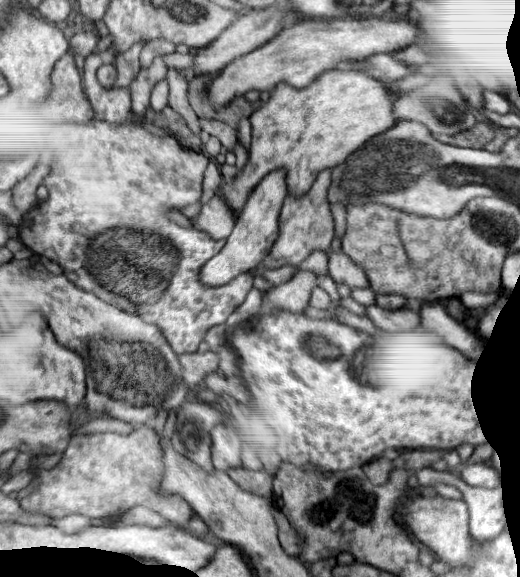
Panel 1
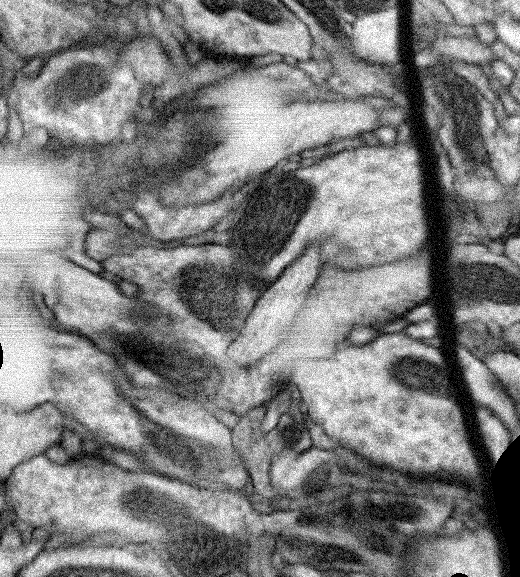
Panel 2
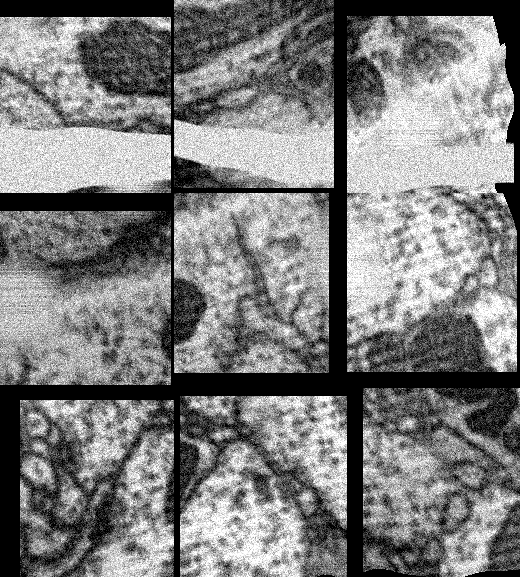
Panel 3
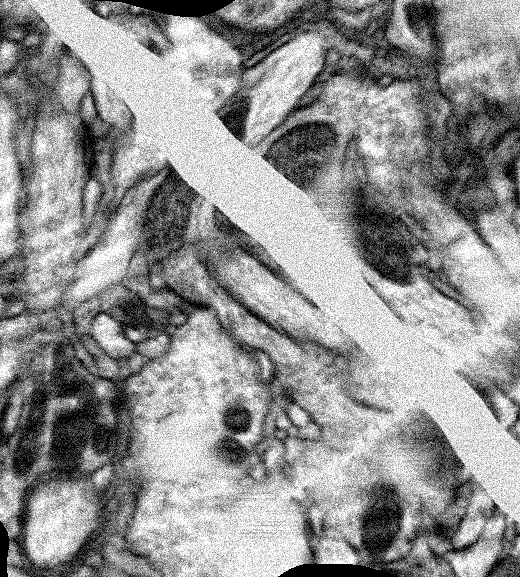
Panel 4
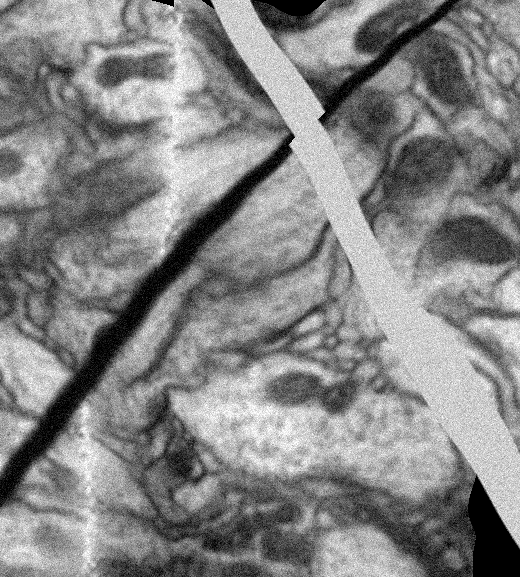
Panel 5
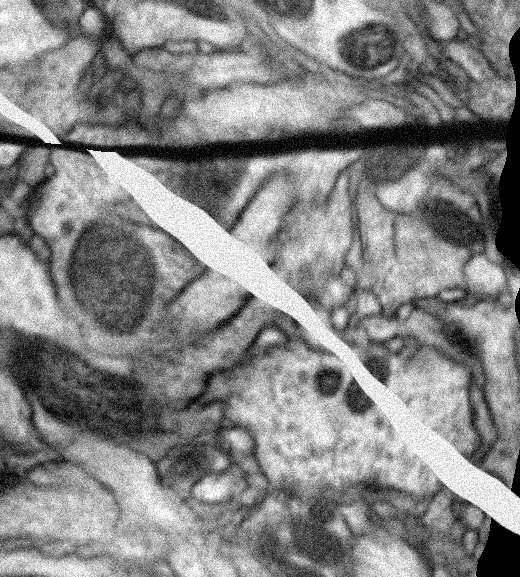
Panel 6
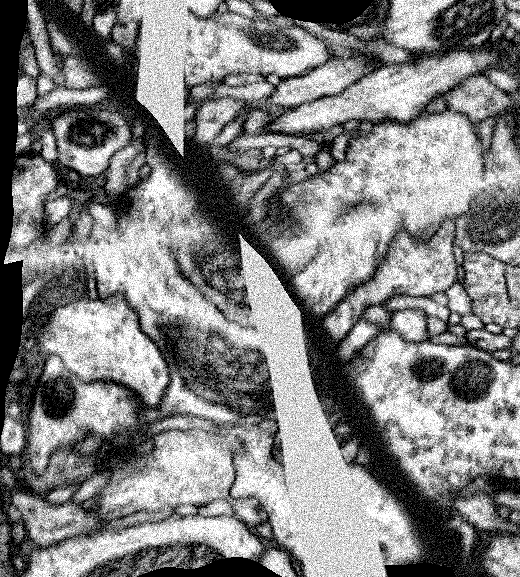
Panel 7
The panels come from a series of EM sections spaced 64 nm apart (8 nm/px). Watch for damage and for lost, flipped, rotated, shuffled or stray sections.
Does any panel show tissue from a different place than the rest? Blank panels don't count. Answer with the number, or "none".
3

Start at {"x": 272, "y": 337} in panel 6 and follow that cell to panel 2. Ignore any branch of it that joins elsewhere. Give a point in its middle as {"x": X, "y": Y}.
{"x": 362, "y": 336}

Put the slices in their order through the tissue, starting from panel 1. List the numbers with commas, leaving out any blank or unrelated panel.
1, 7, 6, 4, 5, 2

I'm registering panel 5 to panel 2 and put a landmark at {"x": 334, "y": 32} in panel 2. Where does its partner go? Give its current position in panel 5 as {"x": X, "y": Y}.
{"x": 227, "y": 59}

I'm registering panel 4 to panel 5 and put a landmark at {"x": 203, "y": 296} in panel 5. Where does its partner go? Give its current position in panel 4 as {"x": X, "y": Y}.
{"x": 315, "y": 348}

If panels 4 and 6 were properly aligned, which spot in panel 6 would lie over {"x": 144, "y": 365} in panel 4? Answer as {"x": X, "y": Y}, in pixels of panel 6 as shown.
{"x": 257, "y": 460}

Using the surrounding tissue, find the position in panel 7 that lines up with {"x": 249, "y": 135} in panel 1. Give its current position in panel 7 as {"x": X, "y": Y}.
{"x": 346, "y": 153}

